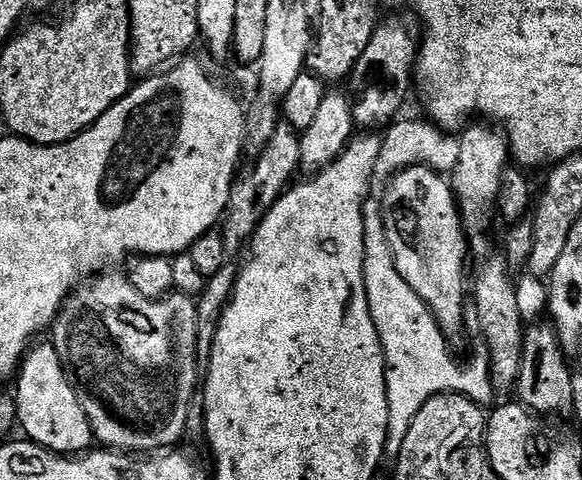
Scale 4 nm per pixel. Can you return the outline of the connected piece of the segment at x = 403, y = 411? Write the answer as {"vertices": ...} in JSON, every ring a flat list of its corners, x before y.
{"vertices":[[369,198,365,202,363,278,371,318,375,322,375,330,379,334,385,355,385,385,389,403,385,450,390,457,395,458,403,446,403,438,407,438,407,430,411,430,415,414,423,410,432,396,441,392,458,392,460,396,466,396,479,405,489,406,494,403,495,389,489,375,489,357,480,354,471,357,466,364,460,364,453,357,453,352,449,349,450,341,438,326,433,311,425,305,423,298,419,298,419,294,415,294,415,290,411,290,411,286,407,286,403,274,399,274,393,251,387,242,381,200,377,198]]}

